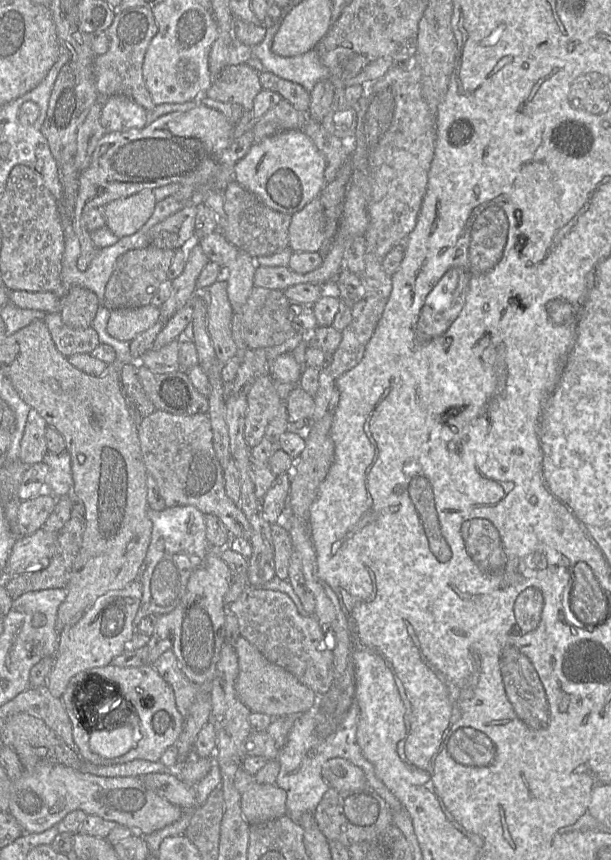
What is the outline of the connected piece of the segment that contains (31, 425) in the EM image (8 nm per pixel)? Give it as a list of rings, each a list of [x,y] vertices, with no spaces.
[[[31,408],[20,444],[19,459],[25,465],[34,465],[44,460],[48,452],[45,439],[46,428],[45,419]]]

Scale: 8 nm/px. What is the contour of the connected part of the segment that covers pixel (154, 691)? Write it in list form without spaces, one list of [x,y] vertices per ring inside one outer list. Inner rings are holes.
[[[107,665],[102,667],[93,668],[87,671],[80,672],[73,676],[70,681],[75,682],[75,689],[78,689],[85,678],[90,675],[100,677],[89,677],[84,682],[85,690],[80,692],[79,696],[75,699],[76,706],[79,713],[79,723],[81,726],[84,723],[87,730],[96,728],[93,725],[91,711],[85,711],[87,707],[87,698],[82,697],[88,689],[100,689],[103,695],[104,691],[108,691],[112,696],[122,695],[122,697],[131,704],[133,707],[133,714],[139,719],[139,733],[140,739],[125,755],[112,760],[112,765],[117,762],[126,761],[132,762],[134,760],[145,760],[150,762],[160,761],[163,753],[172,745],[175,745],[182,732],[185,718],[179,713],[175,703],[175,696],[171,686],[159,675],[152,665],[143,665],[140,667],[118,667],[114,665]],[[86,717],[89,721],[87,721]]]

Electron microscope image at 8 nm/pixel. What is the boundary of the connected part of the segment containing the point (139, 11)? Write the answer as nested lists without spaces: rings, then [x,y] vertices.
[[[134,7],[115,14],[106,30],[109,49],[94,59],[95,84],[100,96],[124,95],[147,111],[156,106],[145,85],[142,67],[146,50],[157,31],[157,23],[150,8]]]

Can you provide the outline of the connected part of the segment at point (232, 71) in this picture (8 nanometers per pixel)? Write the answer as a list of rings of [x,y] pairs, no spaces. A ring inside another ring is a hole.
[[[228,64],[213,79],[205,94],[216,101],[241,105],[248,116],[253,110],[255,97],[262,89],[260,73],[257,70],[246,64]]]

